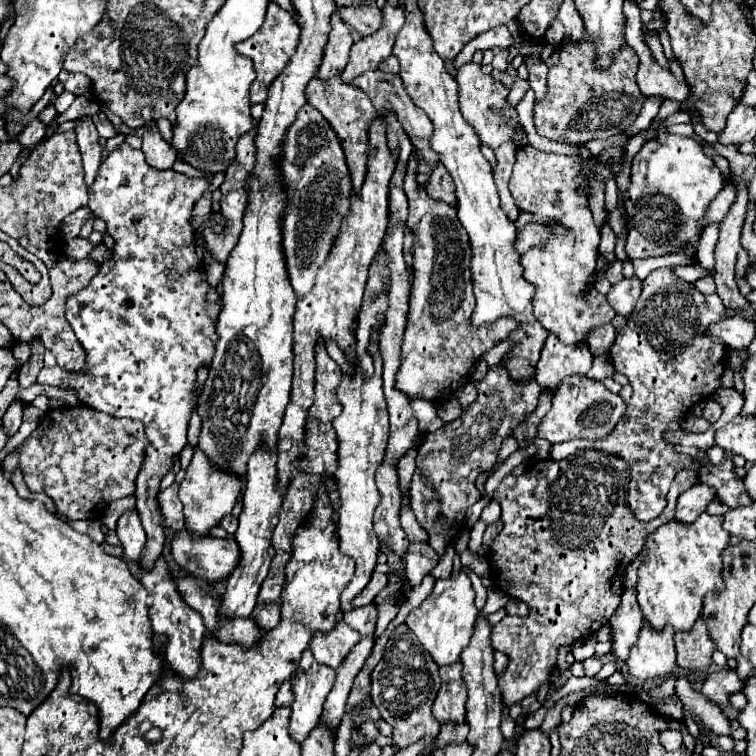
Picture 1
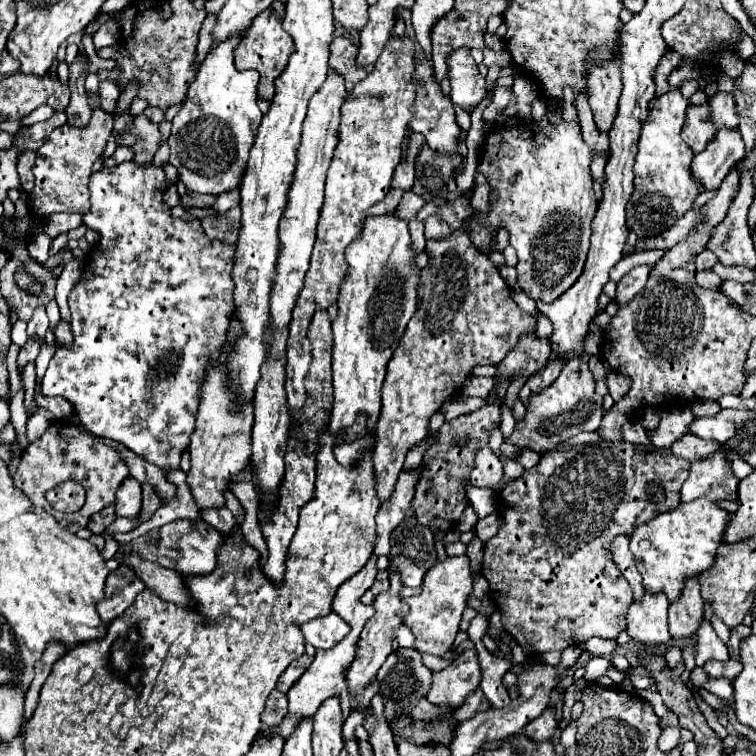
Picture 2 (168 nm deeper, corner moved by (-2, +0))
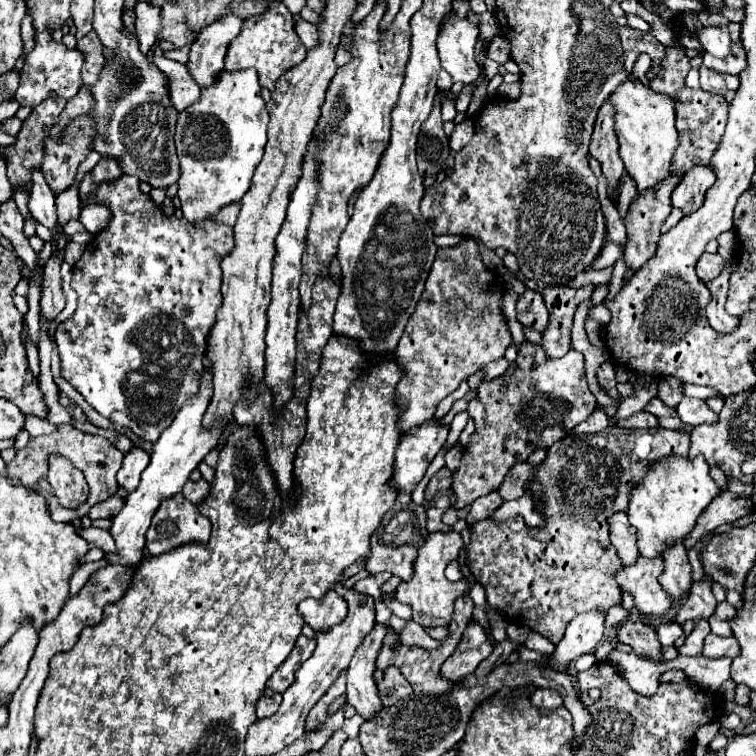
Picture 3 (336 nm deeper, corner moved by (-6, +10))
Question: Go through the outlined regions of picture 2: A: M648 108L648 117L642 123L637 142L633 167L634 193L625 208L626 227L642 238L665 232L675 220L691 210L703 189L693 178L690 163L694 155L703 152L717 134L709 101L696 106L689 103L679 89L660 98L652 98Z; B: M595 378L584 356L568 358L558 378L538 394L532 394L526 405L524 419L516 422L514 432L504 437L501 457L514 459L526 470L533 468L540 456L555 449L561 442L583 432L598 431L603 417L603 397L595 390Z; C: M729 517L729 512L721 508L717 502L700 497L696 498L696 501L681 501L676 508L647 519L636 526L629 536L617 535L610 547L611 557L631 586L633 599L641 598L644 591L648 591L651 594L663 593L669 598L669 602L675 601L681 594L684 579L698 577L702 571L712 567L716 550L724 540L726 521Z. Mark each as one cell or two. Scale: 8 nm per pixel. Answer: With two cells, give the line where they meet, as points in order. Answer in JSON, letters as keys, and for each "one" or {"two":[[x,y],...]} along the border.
{"A":{"two":[[688,102],[680,127],[680,136],[681,140],[694,154]]},"B":{"two":[[541,455],[526,447],[515,459]]},"C":{"two":[[629,536],[629,551],[645,590]]}}

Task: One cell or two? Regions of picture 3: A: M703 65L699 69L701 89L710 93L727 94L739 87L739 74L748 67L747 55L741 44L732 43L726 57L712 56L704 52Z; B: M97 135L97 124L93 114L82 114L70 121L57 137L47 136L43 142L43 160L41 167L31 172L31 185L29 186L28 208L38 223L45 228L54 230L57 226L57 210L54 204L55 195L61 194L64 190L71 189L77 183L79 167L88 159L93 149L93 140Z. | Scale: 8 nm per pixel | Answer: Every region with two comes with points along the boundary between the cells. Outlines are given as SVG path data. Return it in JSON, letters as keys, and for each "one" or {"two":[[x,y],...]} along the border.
{"A":{"two":[[702,65],[715,71],[738,75]]},"B":{"two":[[41,167],[45,182],[55,194]]}}

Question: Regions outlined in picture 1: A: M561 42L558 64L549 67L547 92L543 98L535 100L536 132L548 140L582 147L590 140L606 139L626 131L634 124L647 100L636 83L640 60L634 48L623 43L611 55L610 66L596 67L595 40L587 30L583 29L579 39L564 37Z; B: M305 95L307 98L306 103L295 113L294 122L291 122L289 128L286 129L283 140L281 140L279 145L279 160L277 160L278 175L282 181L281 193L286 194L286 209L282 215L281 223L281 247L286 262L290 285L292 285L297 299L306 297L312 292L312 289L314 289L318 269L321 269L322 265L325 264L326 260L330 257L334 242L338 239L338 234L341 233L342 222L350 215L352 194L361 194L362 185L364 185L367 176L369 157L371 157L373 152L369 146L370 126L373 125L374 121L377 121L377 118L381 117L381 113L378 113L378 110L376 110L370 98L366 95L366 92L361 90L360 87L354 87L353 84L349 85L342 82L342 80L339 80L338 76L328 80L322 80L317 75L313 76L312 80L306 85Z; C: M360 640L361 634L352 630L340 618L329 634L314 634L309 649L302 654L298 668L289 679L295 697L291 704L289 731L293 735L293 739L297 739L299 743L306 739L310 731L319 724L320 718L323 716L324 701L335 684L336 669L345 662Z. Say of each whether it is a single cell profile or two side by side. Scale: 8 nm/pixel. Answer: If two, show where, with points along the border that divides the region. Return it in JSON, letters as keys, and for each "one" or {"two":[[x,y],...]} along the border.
{"A":"one","B":{"two":[[307,101],[325,117],[341,141],[353,192]]},"C":{"two":[[309,649],[311,654],[320,663],[335,669]]}}

